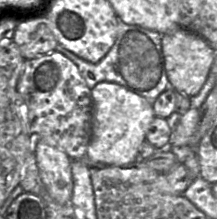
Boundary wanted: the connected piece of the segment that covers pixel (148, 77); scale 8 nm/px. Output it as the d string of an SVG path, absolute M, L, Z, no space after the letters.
M119 21L116 41L106 56L98 63L85 61L59 43L56 50L77 65L90 89L99 82L116 83L146 98L153 105L158 96L169 88L162 51L162 36L157 31Z

